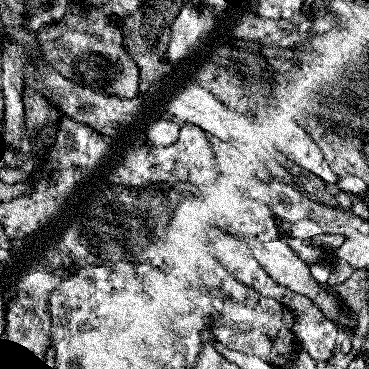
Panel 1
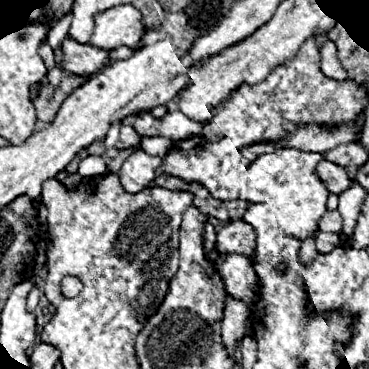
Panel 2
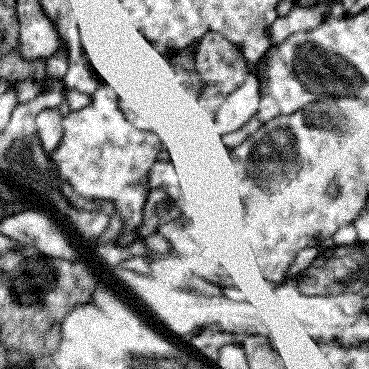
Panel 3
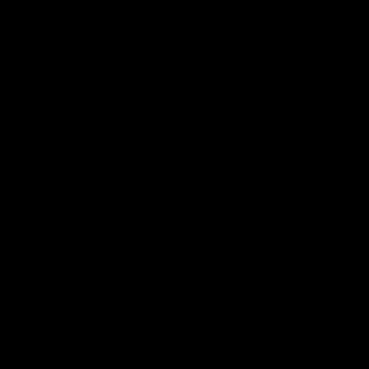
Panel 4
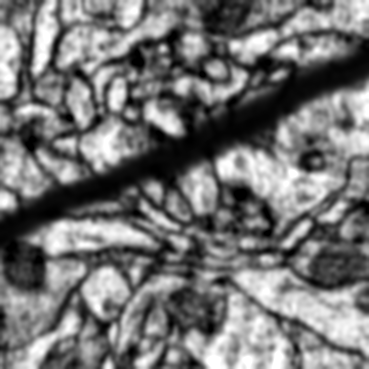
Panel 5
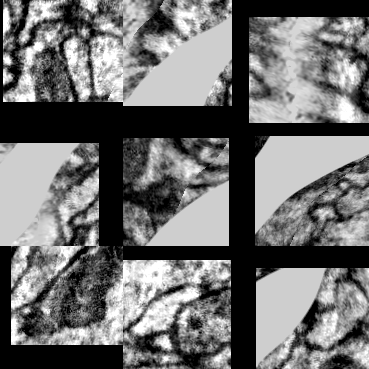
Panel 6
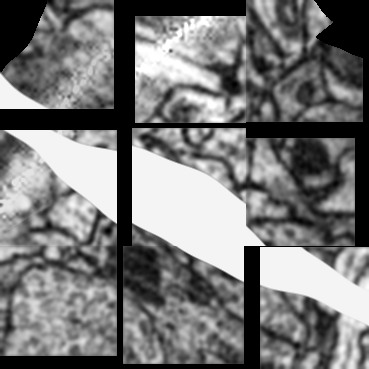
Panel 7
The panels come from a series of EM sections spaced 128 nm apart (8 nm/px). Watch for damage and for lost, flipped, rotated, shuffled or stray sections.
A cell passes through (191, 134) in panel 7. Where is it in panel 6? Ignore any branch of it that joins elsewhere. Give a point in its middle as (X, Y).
(343, 67)

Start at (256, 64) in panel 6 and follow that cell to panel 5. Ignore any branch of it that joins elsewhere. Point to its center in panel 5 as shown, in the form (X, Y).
(157, 321)

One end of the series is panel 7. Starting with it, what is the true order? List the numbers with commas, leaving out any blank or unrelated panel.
7, 1, 5, 2, 3, 6

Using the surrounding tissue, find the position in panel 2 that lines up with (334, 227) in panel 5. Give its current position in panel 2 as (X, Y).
(27, 249)

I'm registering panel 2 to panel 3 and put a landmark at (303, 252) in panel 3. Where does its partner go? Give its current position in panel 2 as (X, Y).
(50, 231)

